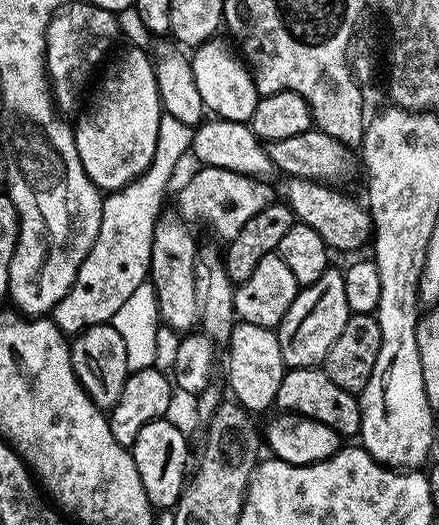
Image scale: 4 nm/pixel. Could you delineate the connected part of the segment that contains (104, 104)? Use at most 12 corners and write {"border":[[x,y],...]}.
{"border":[[129,49],[73,131],[85,174],[124,188],[151,165],[152,57]]}

